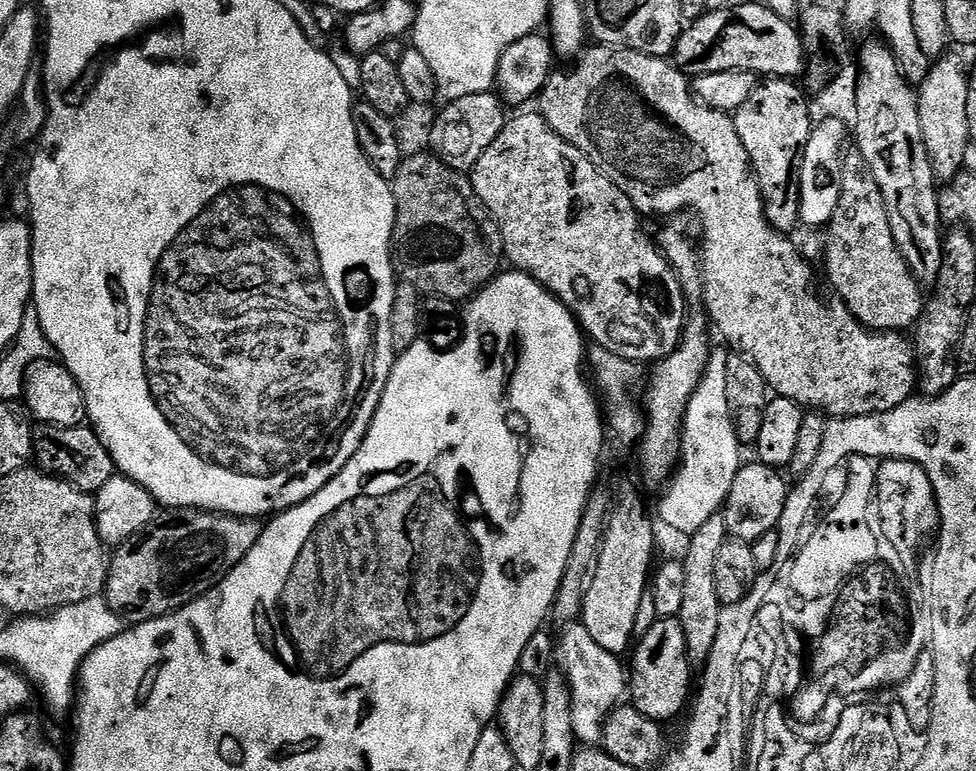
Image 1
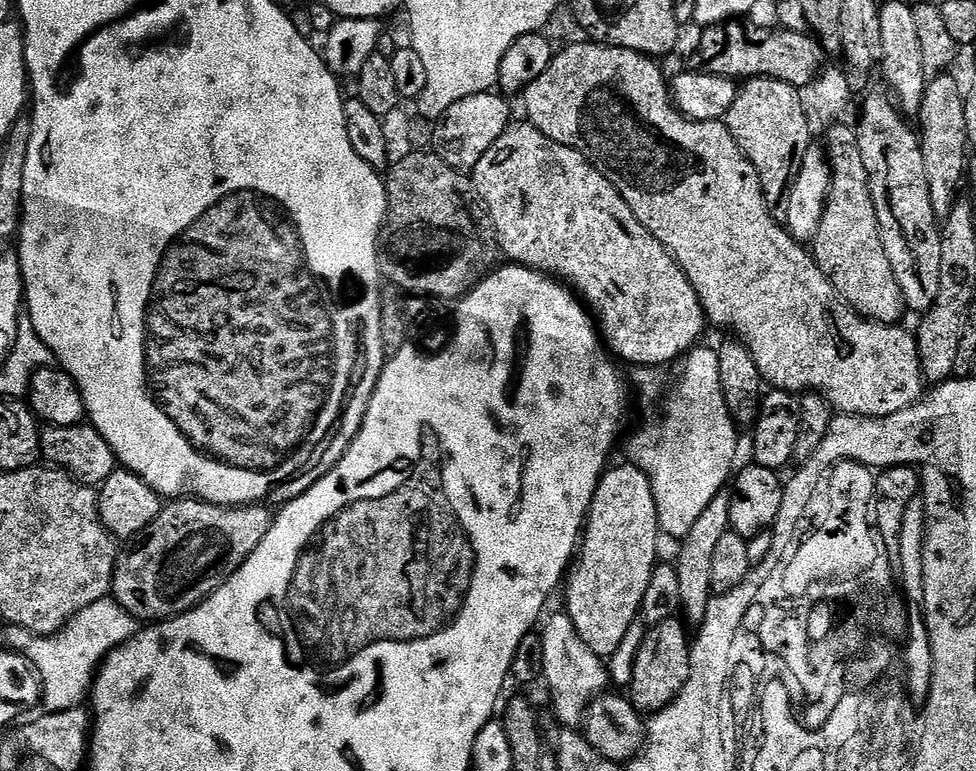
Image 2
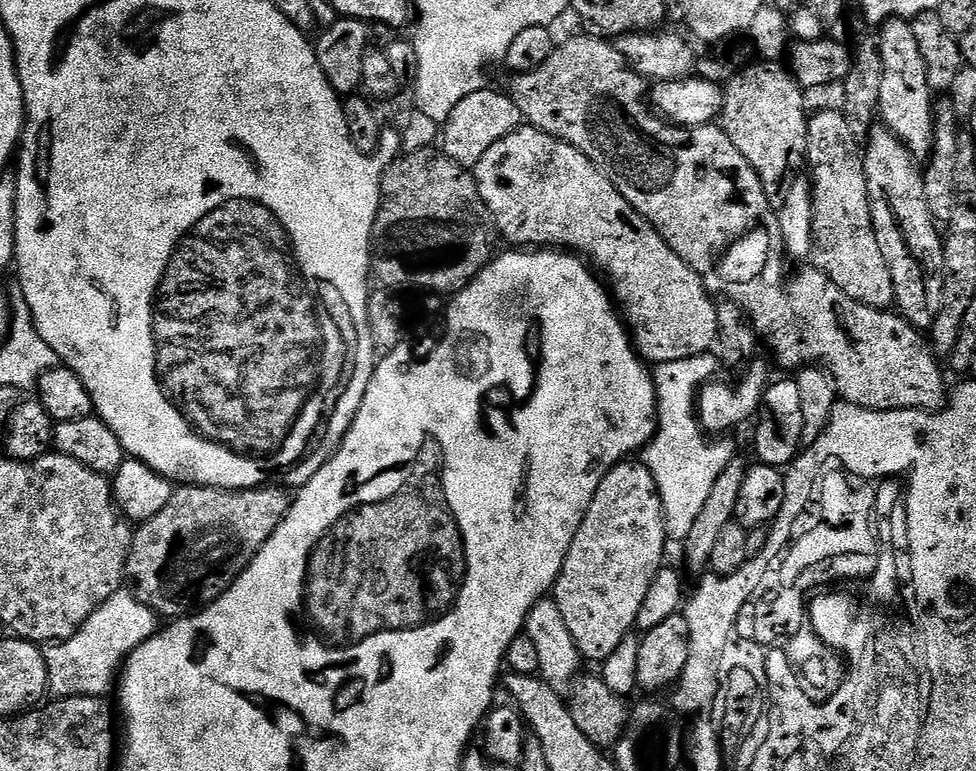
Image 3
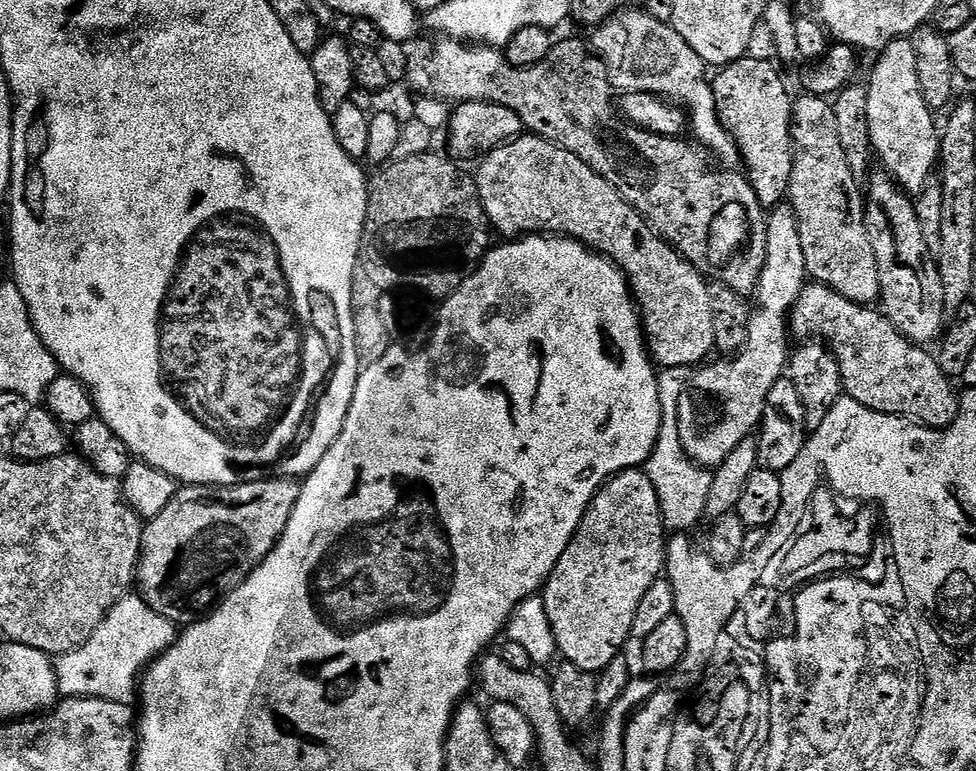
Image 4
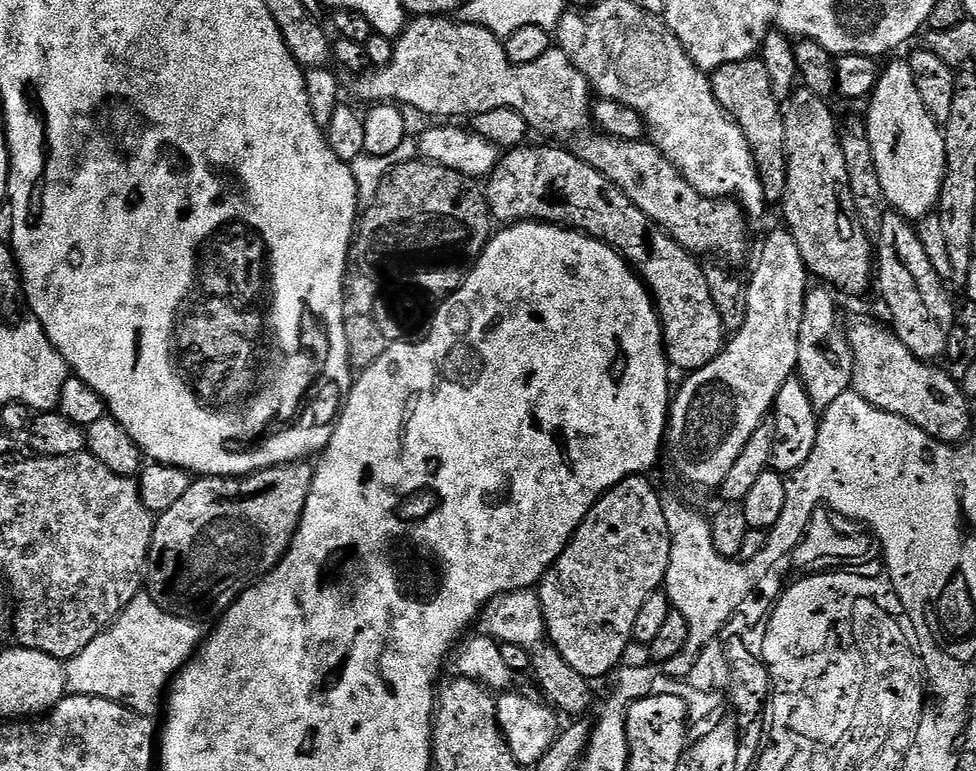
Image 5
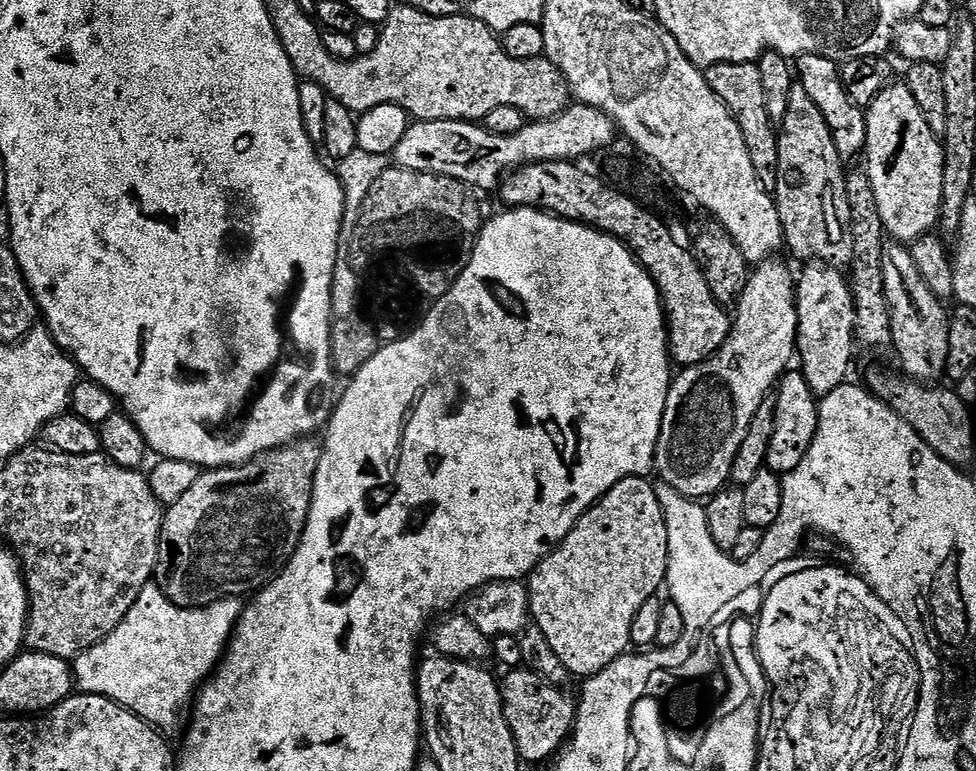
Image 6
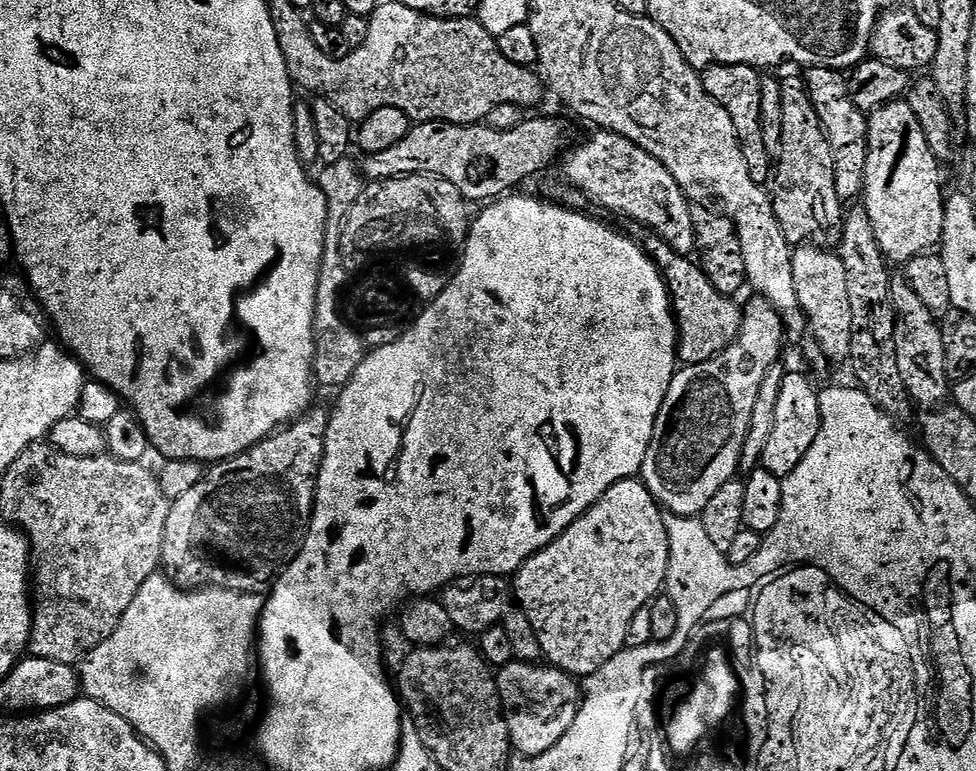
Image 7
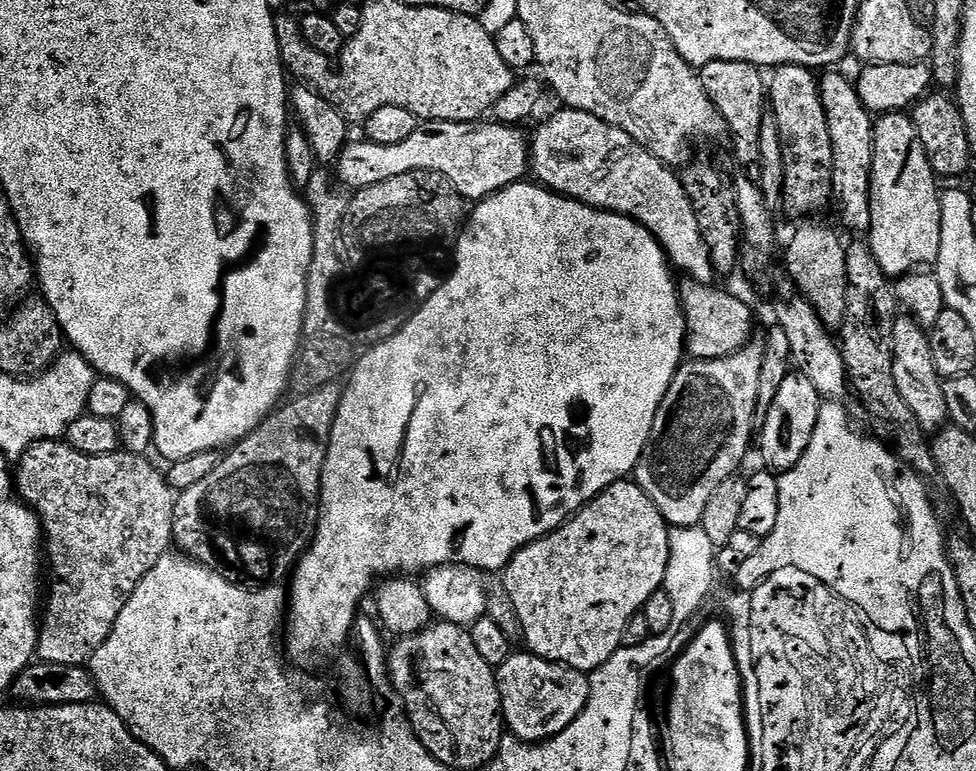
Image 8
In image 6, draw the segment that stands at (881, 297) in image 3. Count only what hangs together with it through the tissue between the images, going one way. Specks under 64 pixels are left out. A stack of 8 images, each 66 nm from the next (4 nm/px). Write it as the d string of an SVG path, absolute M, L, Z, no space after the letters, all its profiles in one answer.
M798 82L793 83L790 90L790 106L786 106L784 121L778 125L775 176L774 199L778 218L782 218L787 251L792 251L800 262L819 262L839 269L851 265L854 238L850 202L846 198L846 164L840 159L838 146L834 146L834 138L830 138L830 126L826 126L826 118L822 118L822 110L818 110L818 106L810 102L810 94L806 94L806 90Z

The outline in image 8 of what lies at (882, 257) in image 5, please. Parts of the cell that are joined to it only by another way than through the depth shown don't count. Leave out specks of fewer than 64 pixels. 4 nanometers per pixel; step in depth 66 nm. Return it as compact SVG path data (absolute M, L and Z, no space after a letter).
M908 314L897 315L892 339L894 350L894 382L898 382L898 392L906 401L906 406L914 410L914 418L924 427L925 433L935 434L949 423L946 410L946 394L944 380L938 374L935 362L935 352L929 333Z

